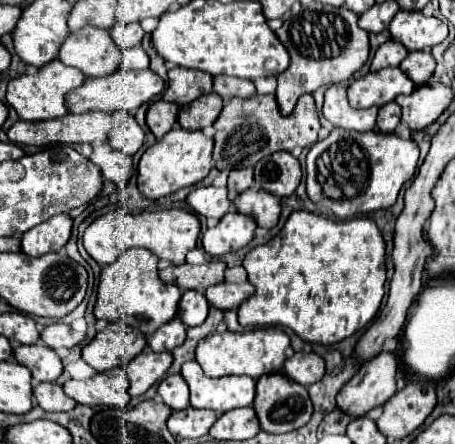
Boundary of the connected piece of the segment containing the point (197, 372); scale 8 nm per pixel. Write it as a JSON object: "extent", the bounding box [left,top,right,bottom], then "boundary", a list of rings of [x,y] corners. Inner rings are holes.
{"extent":[182,361,256,415],"boundary":[[[196,361],[182,365],[182,377],[190,387],[190,405],[196,409],[212,409],[216,415],[224,415],[230,409],[248,407],[254,401],[256,381],[248,377],[210,379]]]}

